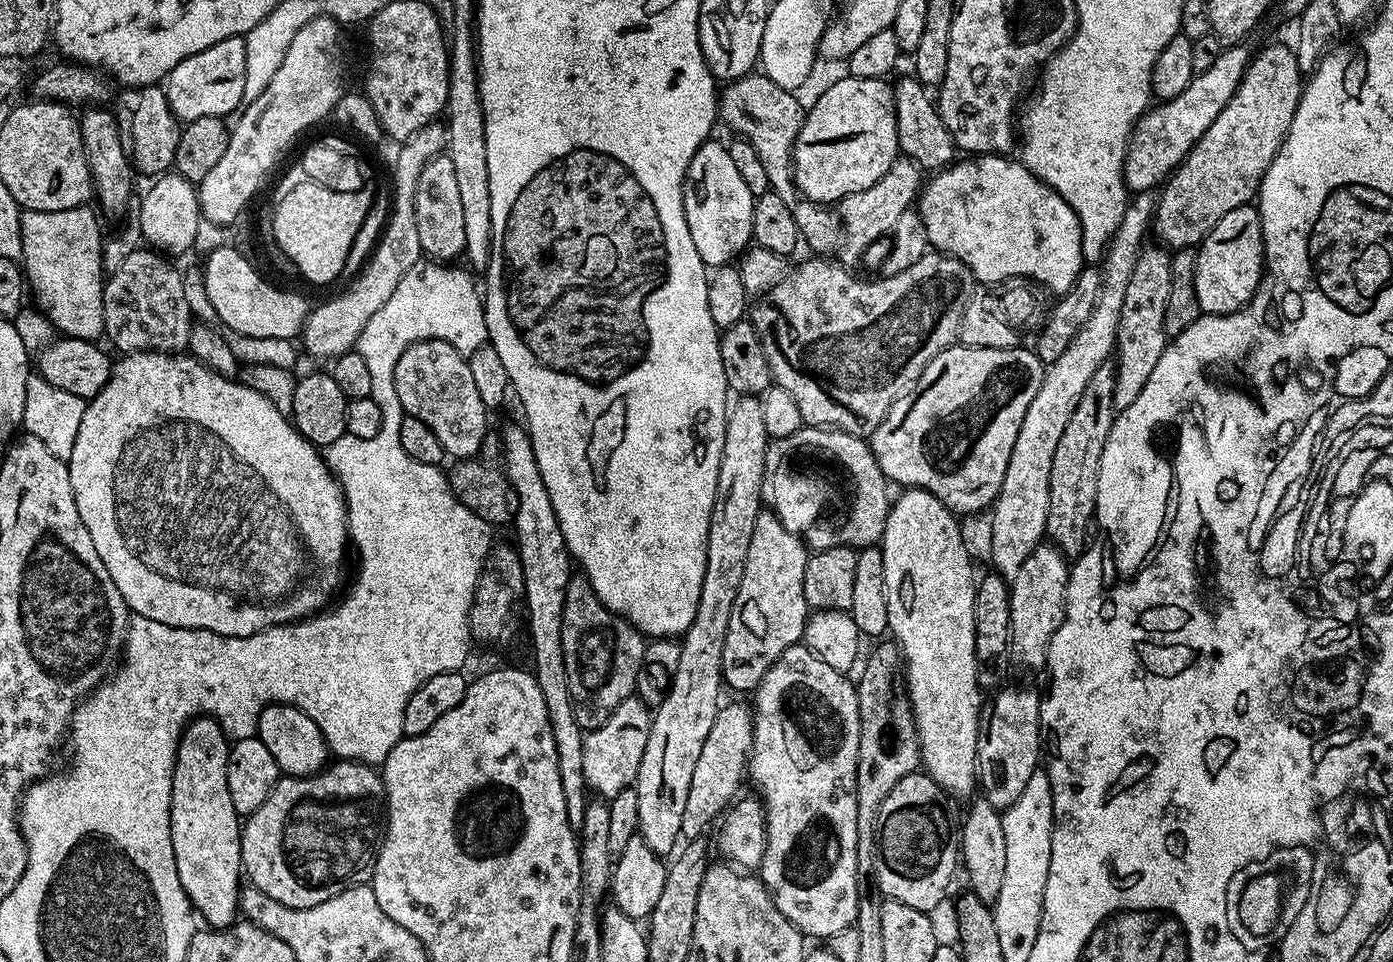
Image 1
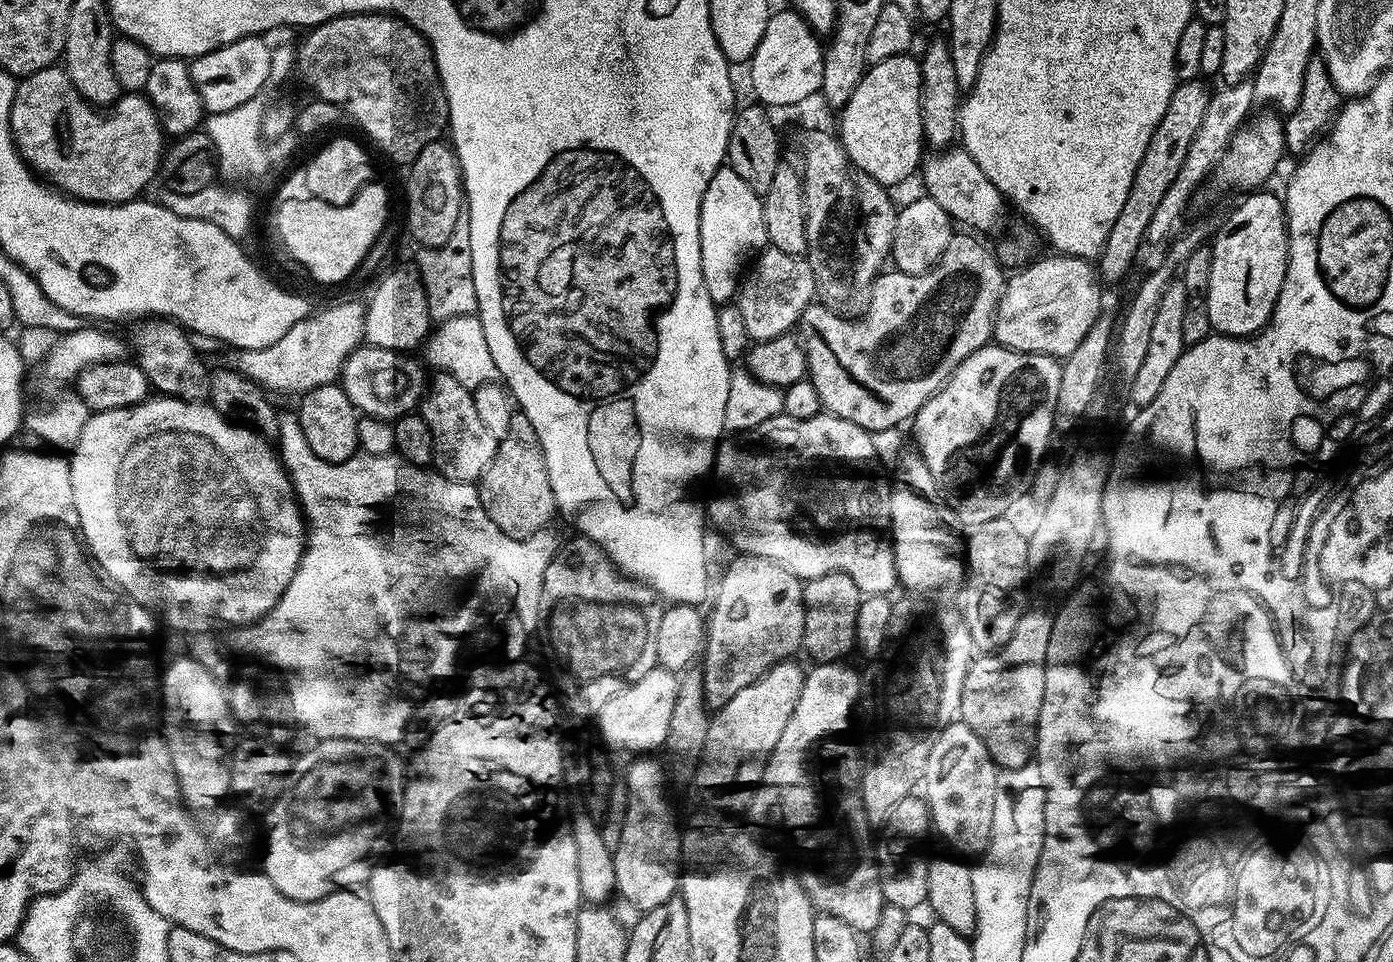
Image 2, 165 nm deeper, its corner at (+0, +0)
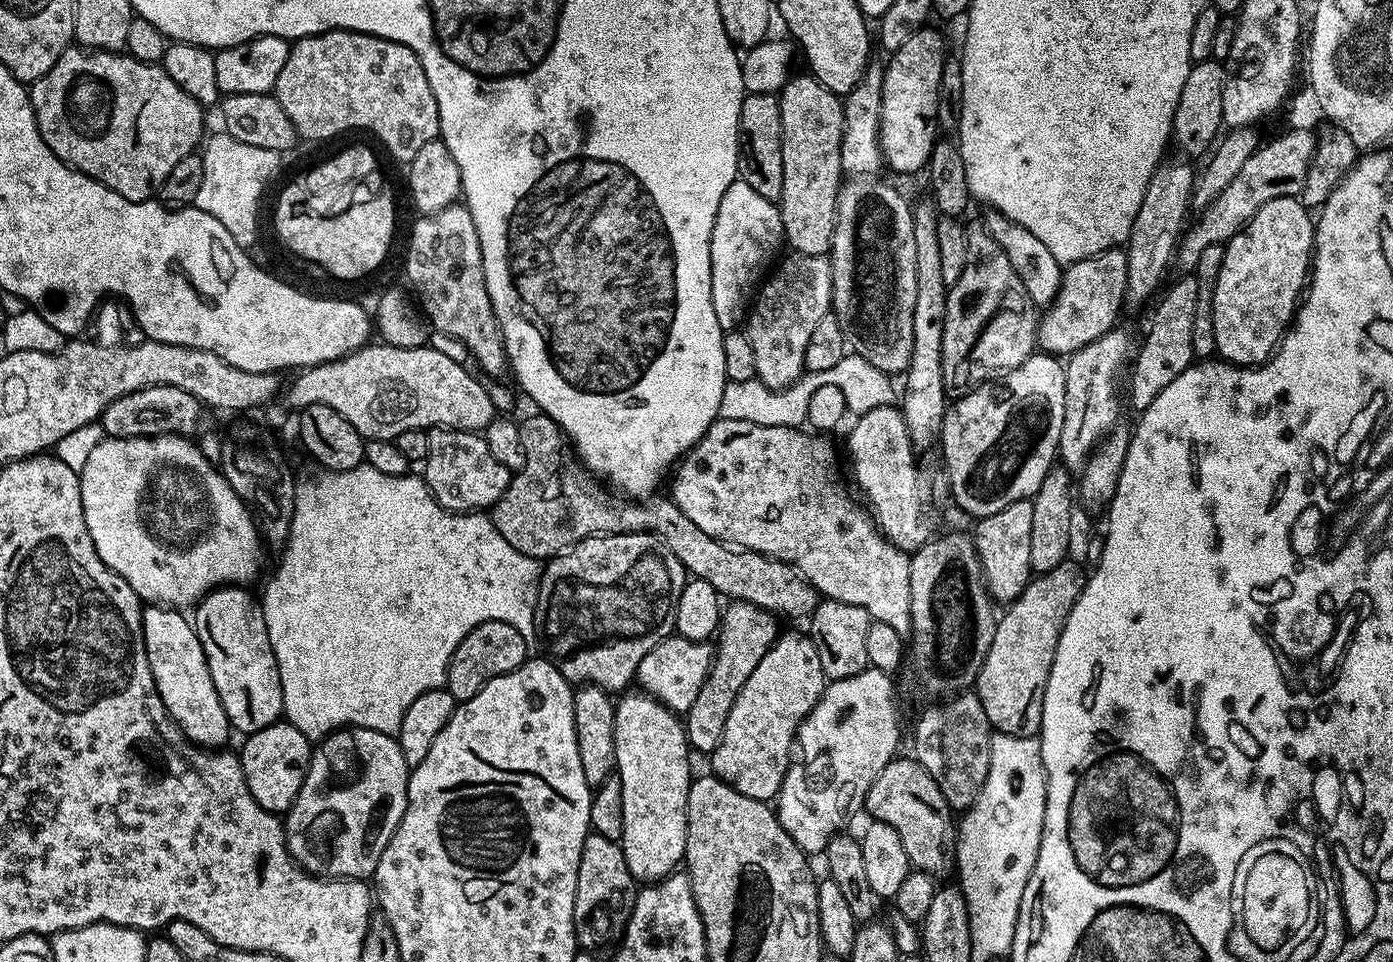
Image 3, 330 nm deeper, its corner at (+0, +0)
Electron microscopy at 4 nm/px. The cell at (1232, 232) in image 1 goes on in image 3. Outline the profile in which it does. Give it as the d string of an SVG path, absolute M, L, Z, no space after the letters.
M1295 196L1266 202L1254 218L1228 239L1212 303L1214 342L1219 359L1241 366L1265 364L1272 359L1309 283L1313 247L1313 217Z

